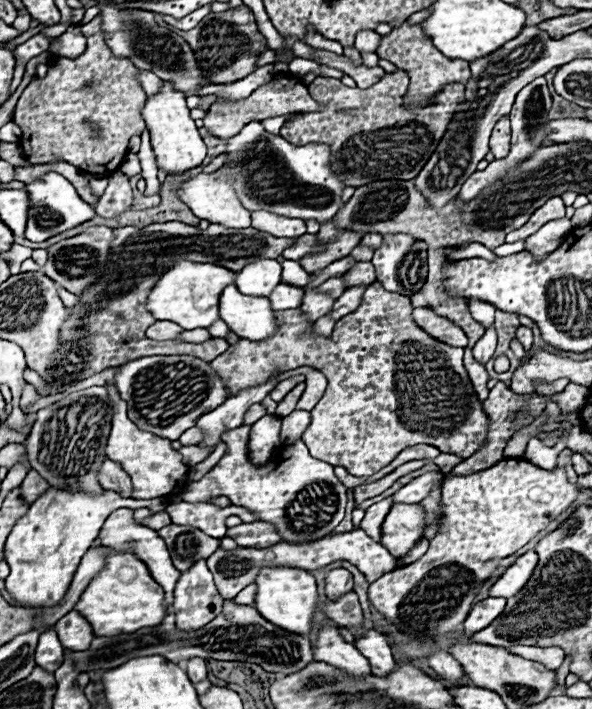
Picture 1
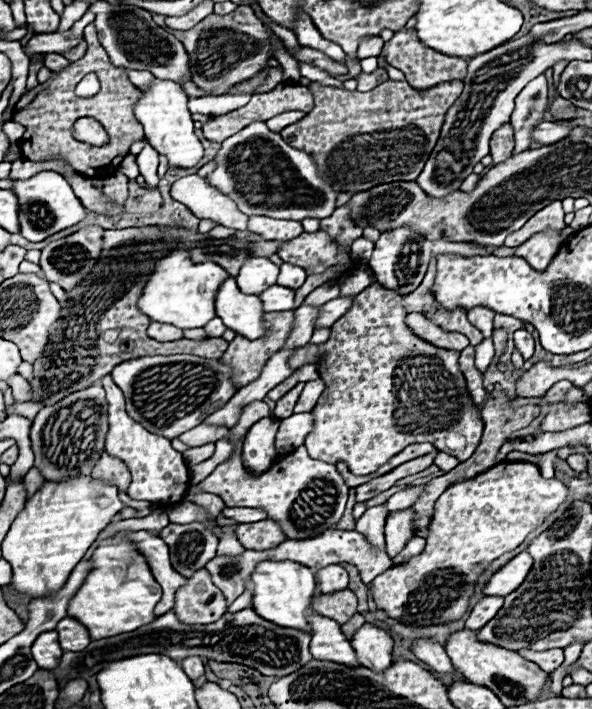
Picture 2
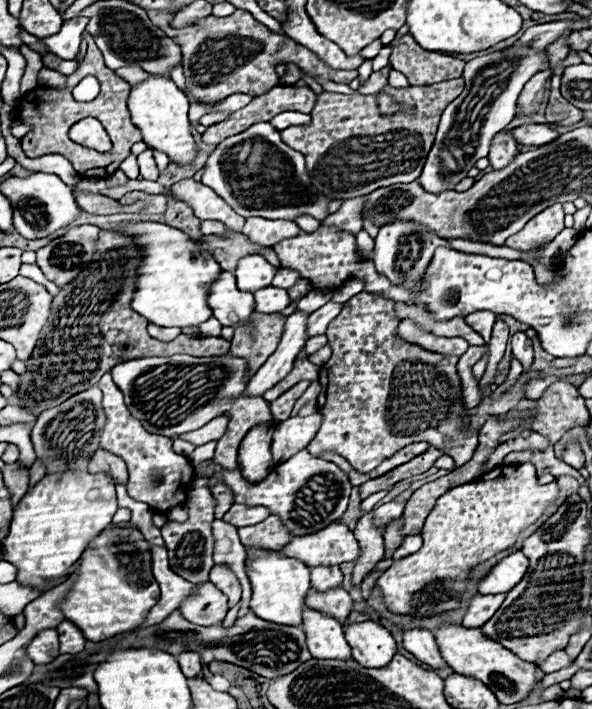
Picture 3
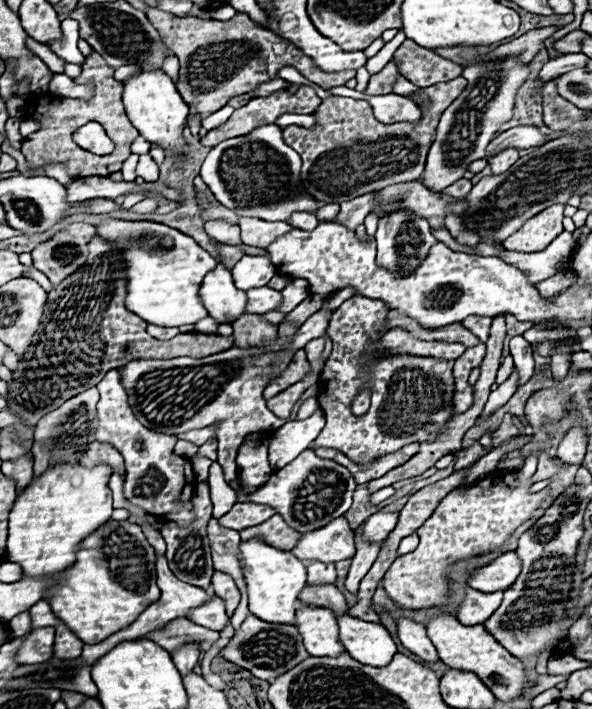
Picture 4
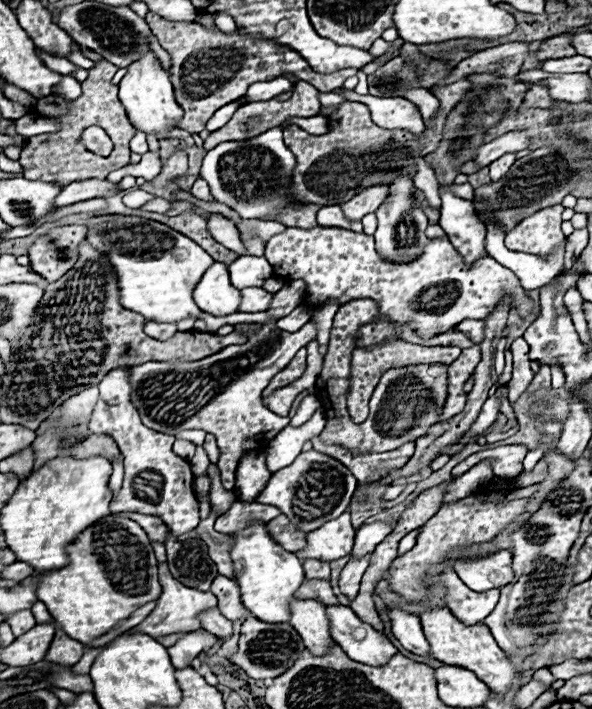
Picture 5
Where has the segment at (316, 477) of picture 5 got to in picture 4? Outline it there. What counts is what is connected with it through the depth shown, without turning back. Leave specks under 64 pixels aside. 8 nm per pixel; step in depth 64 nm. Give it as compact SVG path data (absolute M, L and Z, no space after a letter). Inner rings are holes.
M304 450L294 462L276 470L276 474L272 474L270 480L250 496L242 494L242 488L240 488L238 480L234 480L230 486L238 492L238 502L268 504L278 514L282 514L282 518L286 520L288 526L306 534L306 532L312 532L312 530L318 530L318 528L326 526L326 522L342 516L350 508L352 494L354 494L354 488L356 488L356 480L338 462L318 458L314 454L314 450Z

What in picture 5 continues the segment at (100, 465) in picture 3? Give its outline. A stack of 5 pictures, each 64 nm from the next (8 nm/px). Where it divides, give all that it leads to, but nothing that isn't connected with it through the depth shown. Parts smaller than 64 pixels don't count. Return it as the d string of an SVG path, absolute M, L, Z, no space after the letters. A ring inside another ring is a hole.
M88 432L88 436L70 446L70 454L76 458L88 458L88 454L102 454L108 460L114 460L120 454L120 450L110 436Z

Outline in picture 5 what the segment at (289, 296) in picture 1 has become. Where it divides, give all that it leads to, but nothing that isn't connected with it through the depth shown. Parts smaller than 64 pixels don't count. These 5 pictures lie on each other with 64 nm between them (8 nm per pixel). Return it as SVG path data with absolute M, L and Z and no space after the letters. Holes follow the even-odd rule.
M246 288L246 290L242 290L240 312L264 312L272 298L274 298L274 294L266 292L262 288Z

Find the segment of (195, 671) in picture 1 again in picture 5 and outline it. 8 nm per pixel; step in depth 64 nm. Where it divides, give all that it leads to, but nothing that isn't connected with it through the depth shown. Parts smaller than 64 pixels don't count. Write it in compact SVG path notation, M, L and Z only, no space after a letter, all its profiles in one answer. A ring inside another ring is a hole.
M192 632L188 636L182 636L174 646L170 646L168 654L170 660L174 664L174 668L186 668L190 666L190 662L206 648L212 648L218 642L216 636L212 634L200 634L200 632Z

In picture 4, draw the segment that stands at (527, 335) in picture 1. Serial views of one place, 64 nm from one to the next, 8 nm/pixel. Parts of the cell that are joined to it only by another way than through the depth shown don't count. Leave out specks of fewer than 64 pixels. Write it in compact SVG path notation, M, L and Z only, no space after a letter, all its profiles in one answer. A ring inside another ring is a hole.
M516 336L510 340L510 354L514 356L514 366L518 370L518 388L524 386L532 374L534 374L534 358L532 358L532 346L522 338Z

